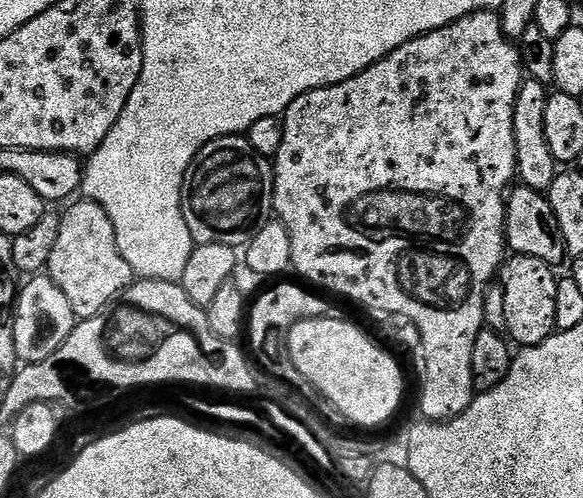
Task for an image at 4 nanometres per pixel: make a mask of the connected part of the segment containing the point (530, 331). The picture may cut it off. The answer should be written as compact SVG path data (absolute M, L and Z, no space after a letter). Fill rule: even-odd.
M514 254L505 261L500 272L500 283L504 290L505 335L515 345L518 343L522 348L531 348L554 335L556 290L559 281L559 277L554 274L555 269L539 258Z

